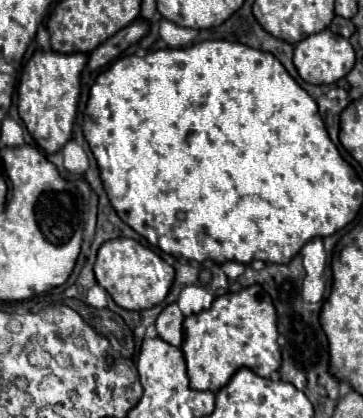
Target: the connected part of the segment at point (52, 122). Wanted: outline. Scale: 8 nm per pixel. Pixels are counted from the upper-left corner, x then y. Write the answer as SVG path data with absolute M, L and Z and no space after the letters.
M54 50L36 52L22 70L18 84L18 112L28 132L48 154L58 152L72 136L72 124L80 100L80 74L88 54L60 54Z

